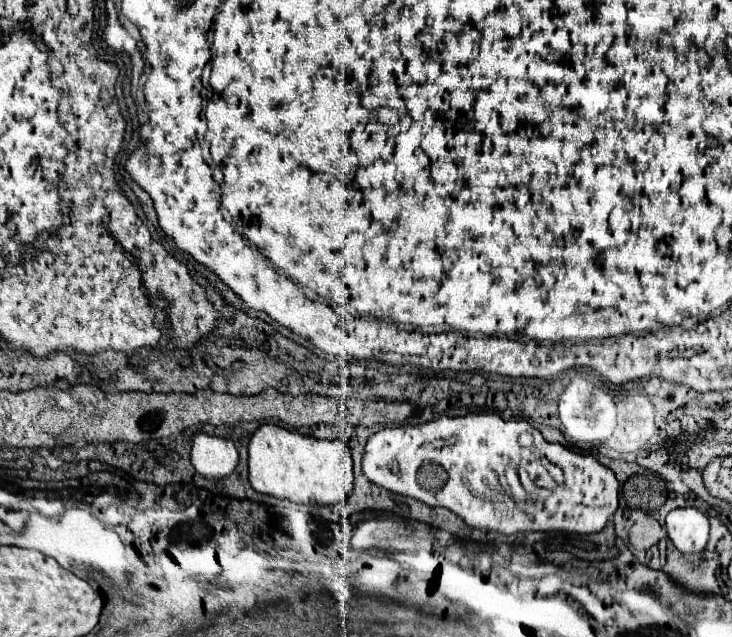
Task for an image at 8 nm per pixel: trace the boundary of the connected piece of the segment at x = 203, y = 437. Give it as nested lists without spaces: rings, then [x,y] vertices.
[[[199,432],[193,436],[191,462],[201,476],[227,478],[235,470],[239,454],[231,440]]]

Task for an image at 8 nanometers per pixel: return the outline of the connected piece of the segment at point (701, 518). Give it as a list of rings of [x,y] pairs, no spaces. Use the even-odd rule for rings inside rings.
[[[675,508],[667,514],[667,534],[675,548],[683,554],[703,552],[709,540],[709,518],[693,508]]]

